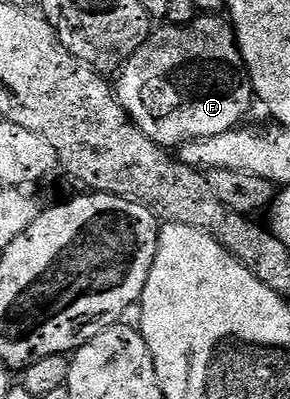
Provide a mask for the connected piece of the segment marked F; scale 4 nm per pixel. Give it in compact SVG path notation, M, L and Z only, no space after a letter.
M198 16L189 26L168 24L165 27L165 30L153 29L124 63L118 74L120 83L117 81L114 86L116 97L132 117L133 124L151 142L165 148L179 148L187 142L237 129L243 123L240 121L251 112L252 102L254 106L254 91L231 21L224 16Z

